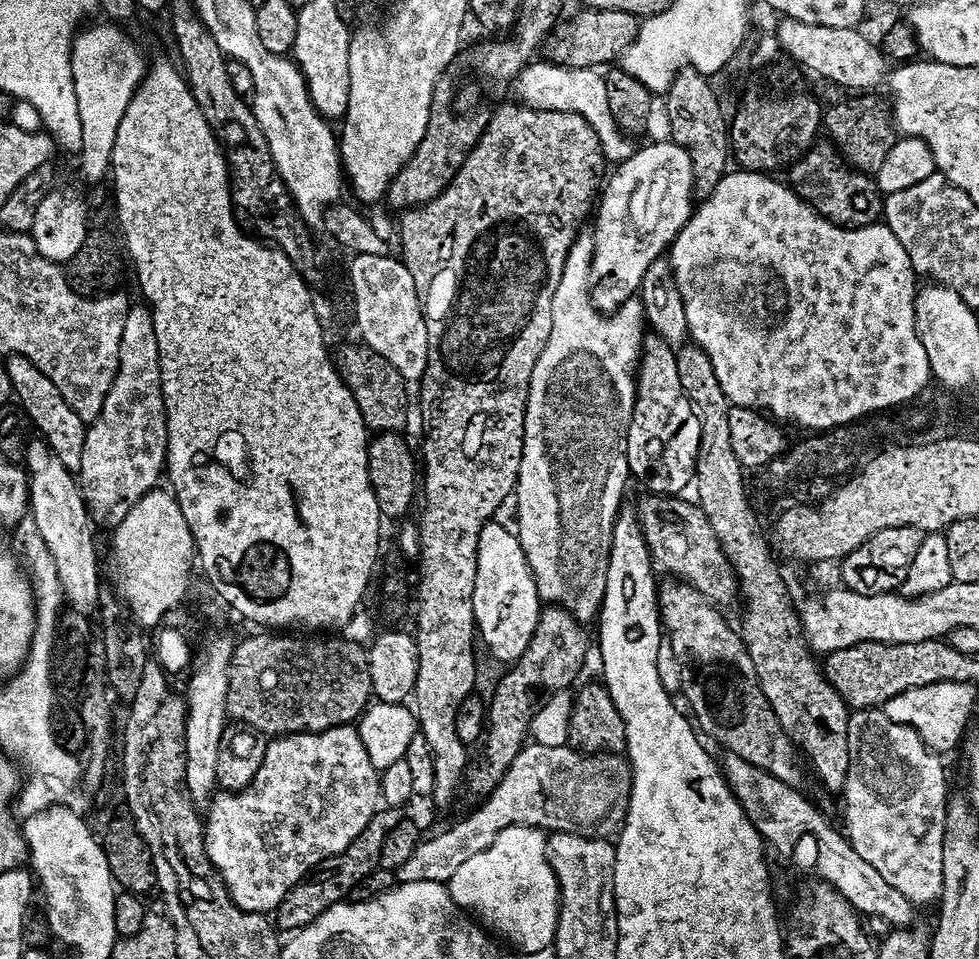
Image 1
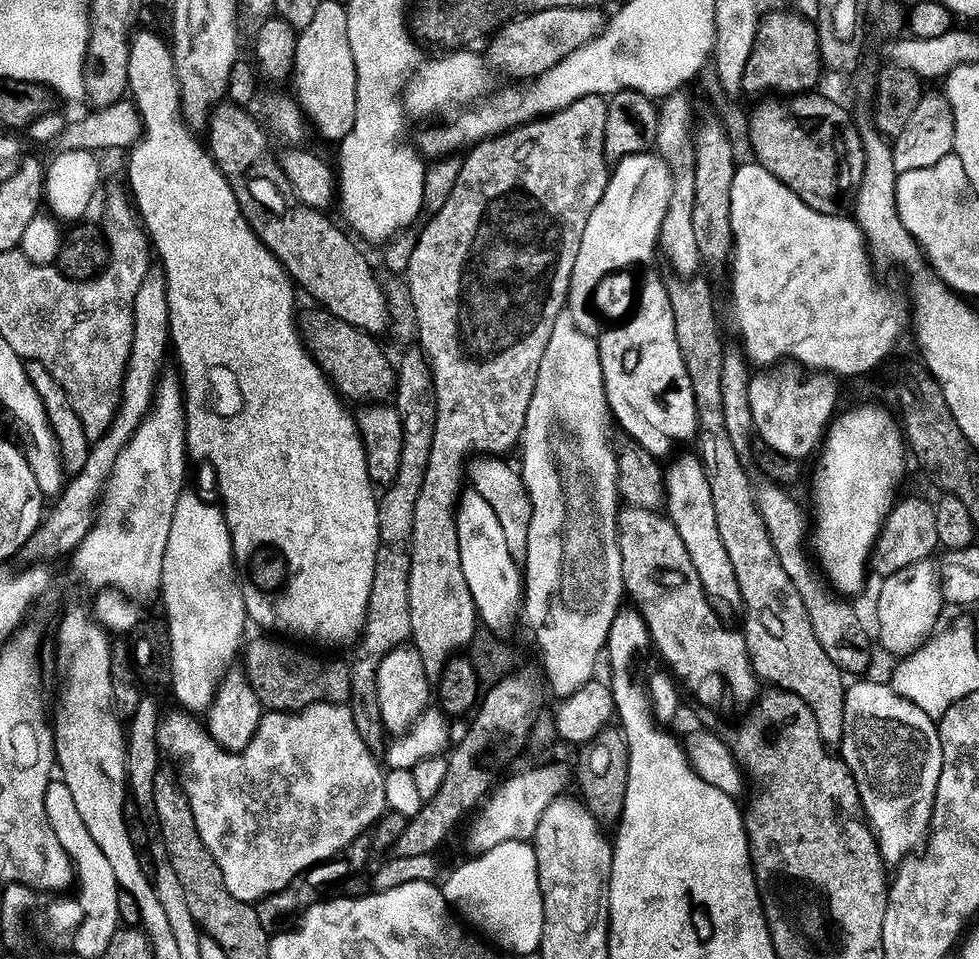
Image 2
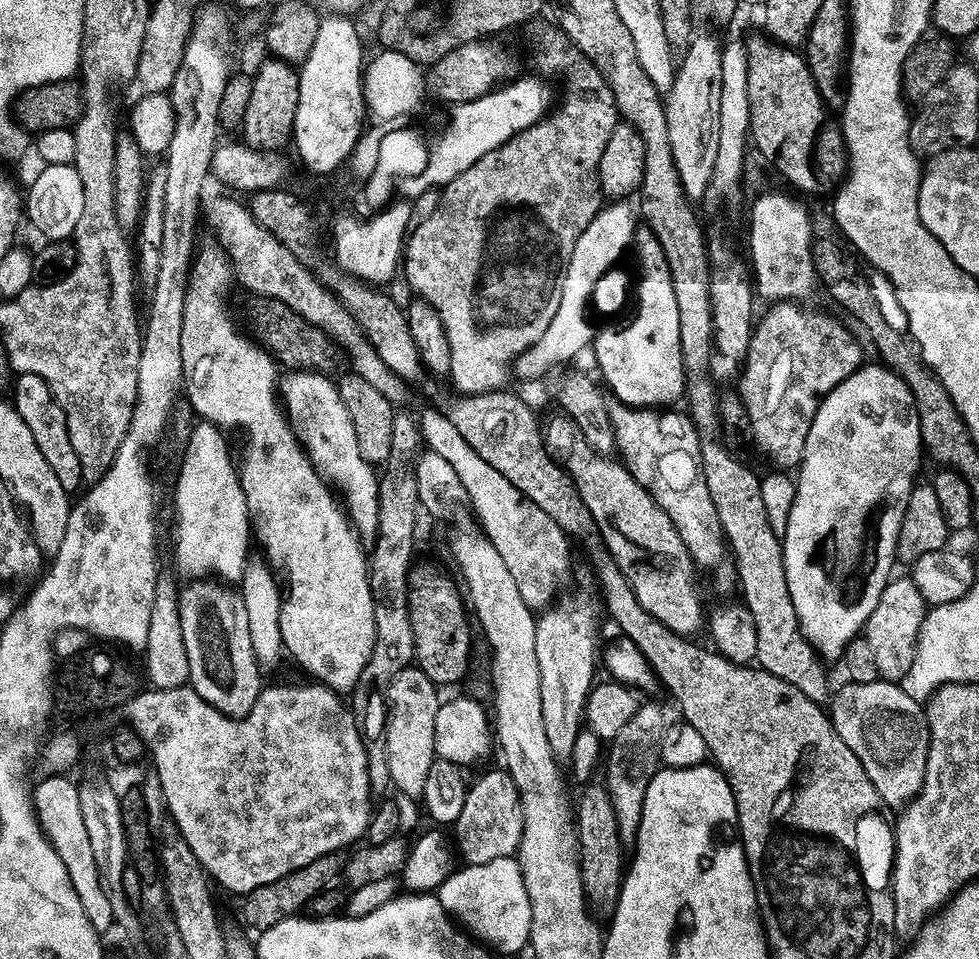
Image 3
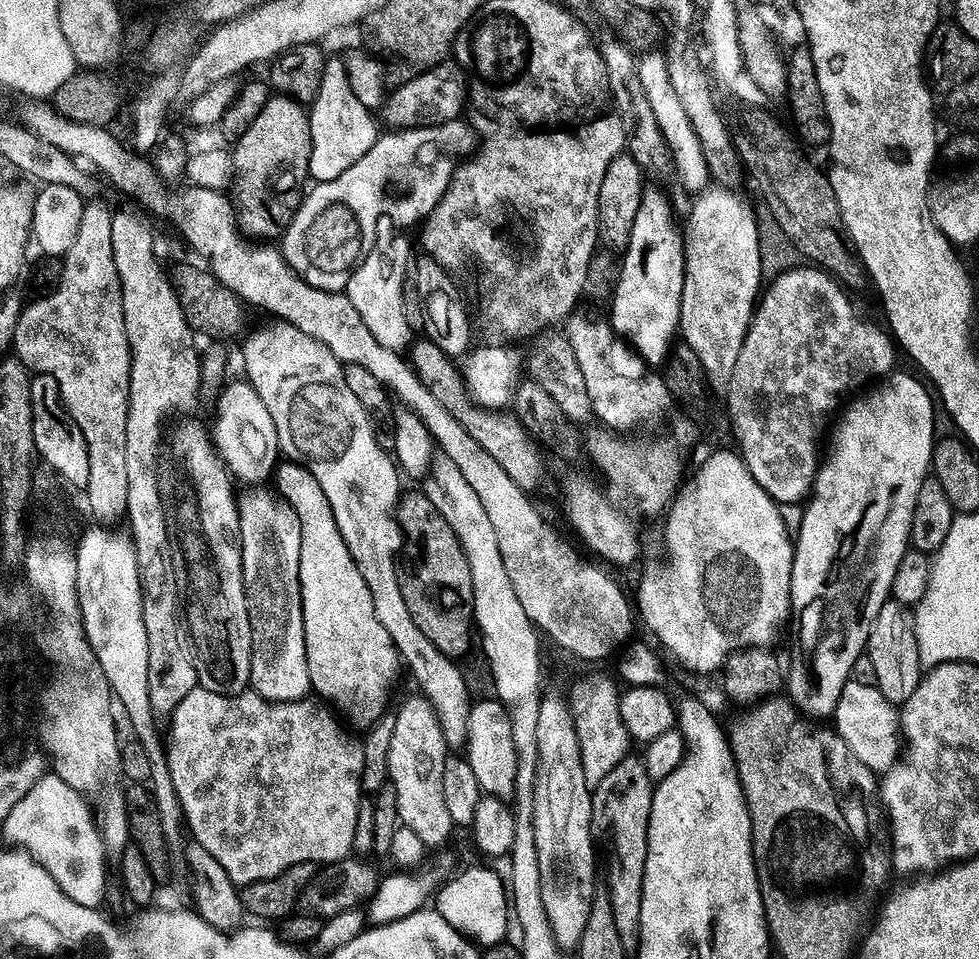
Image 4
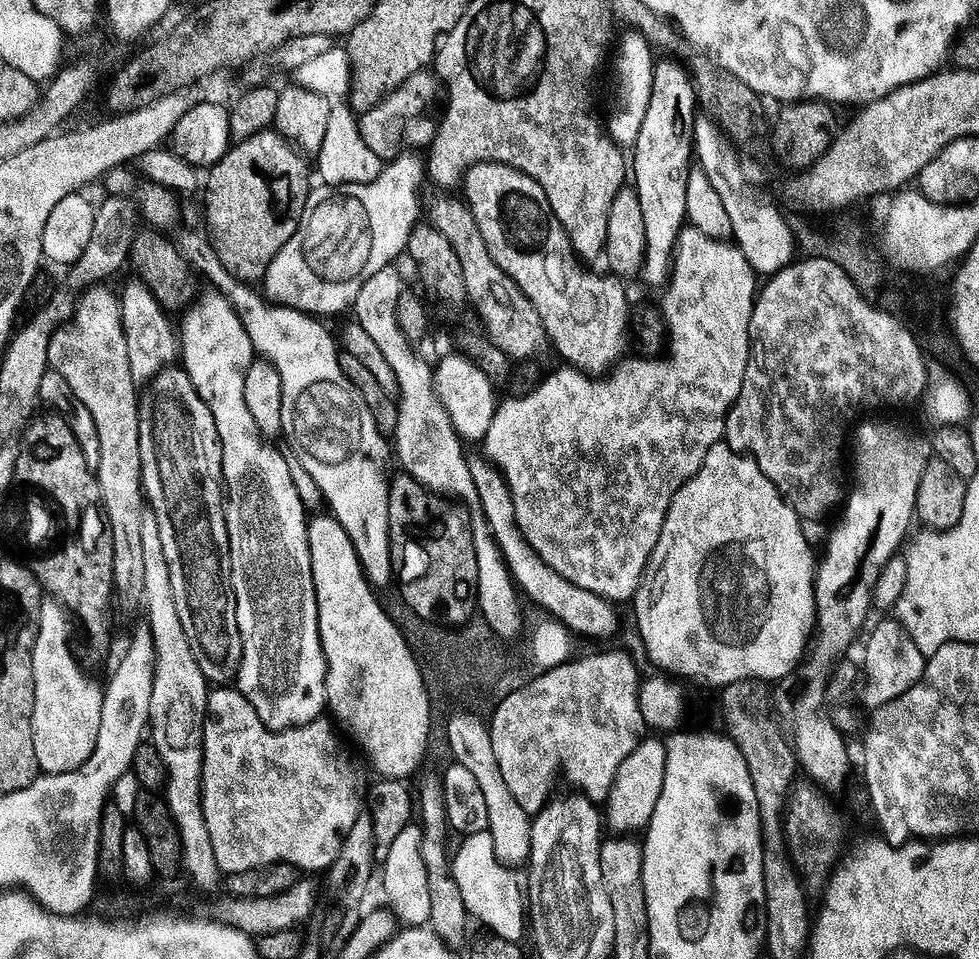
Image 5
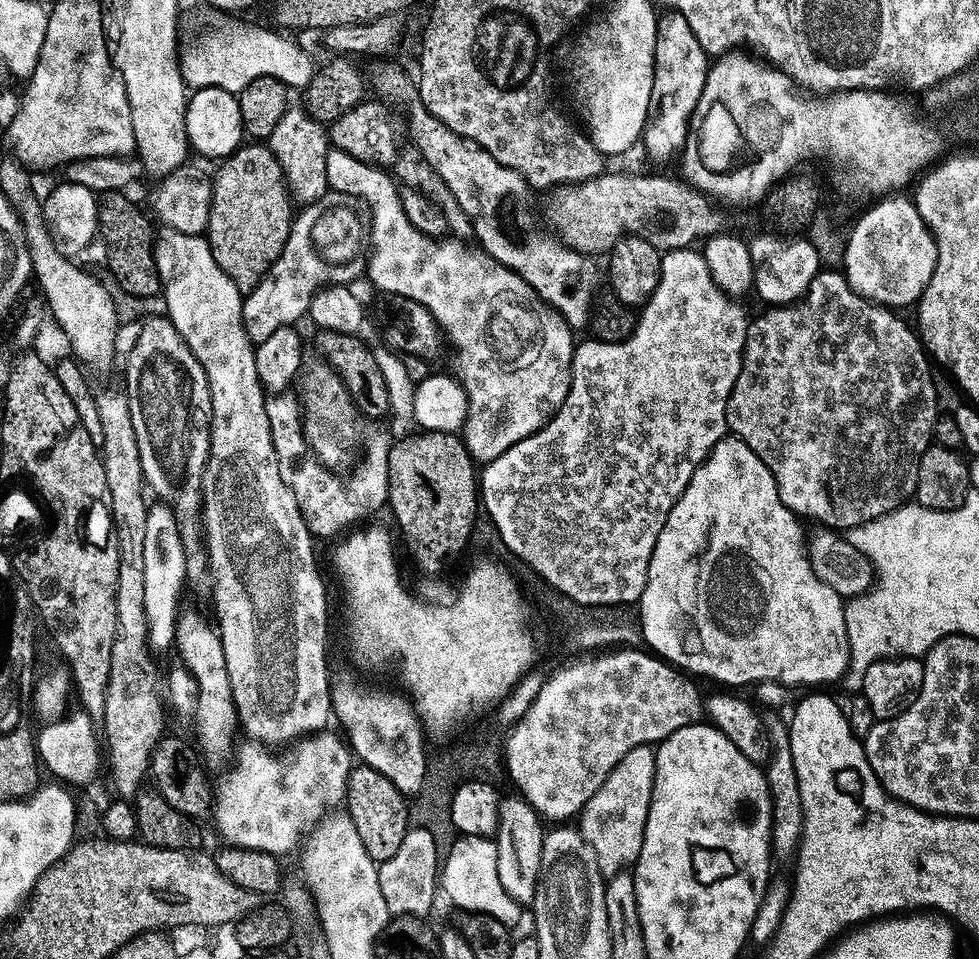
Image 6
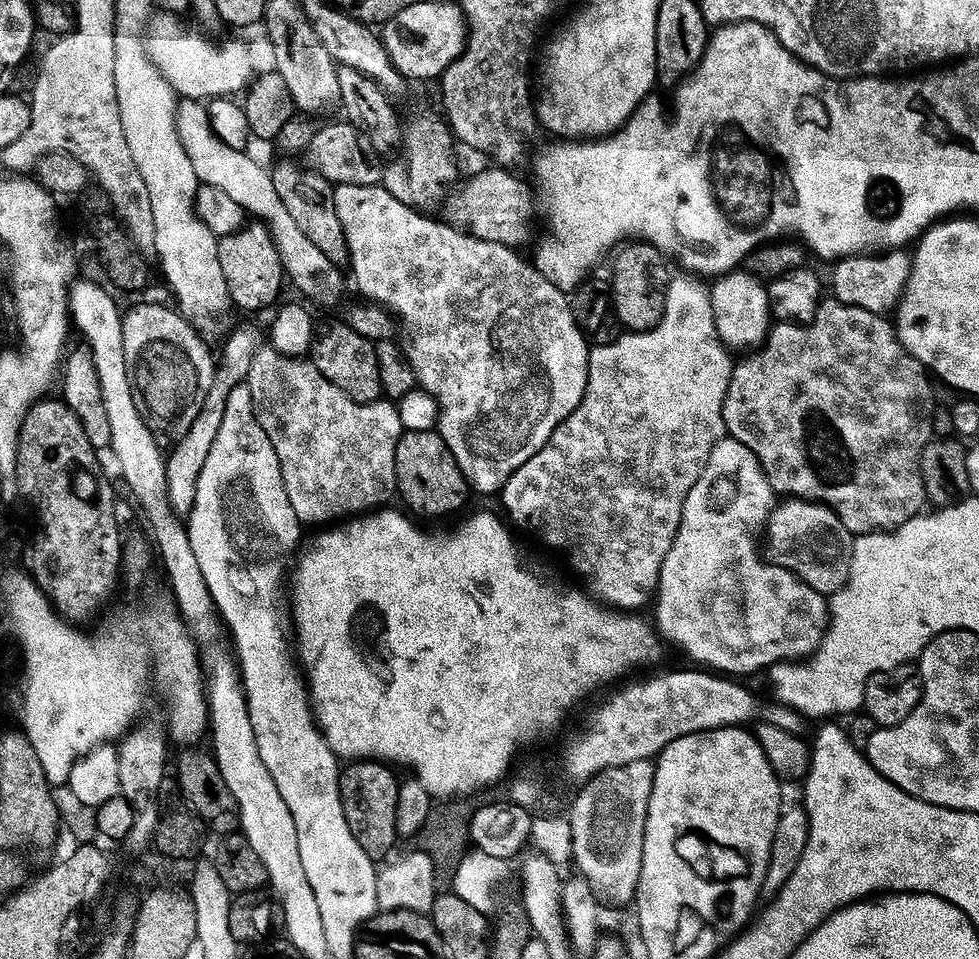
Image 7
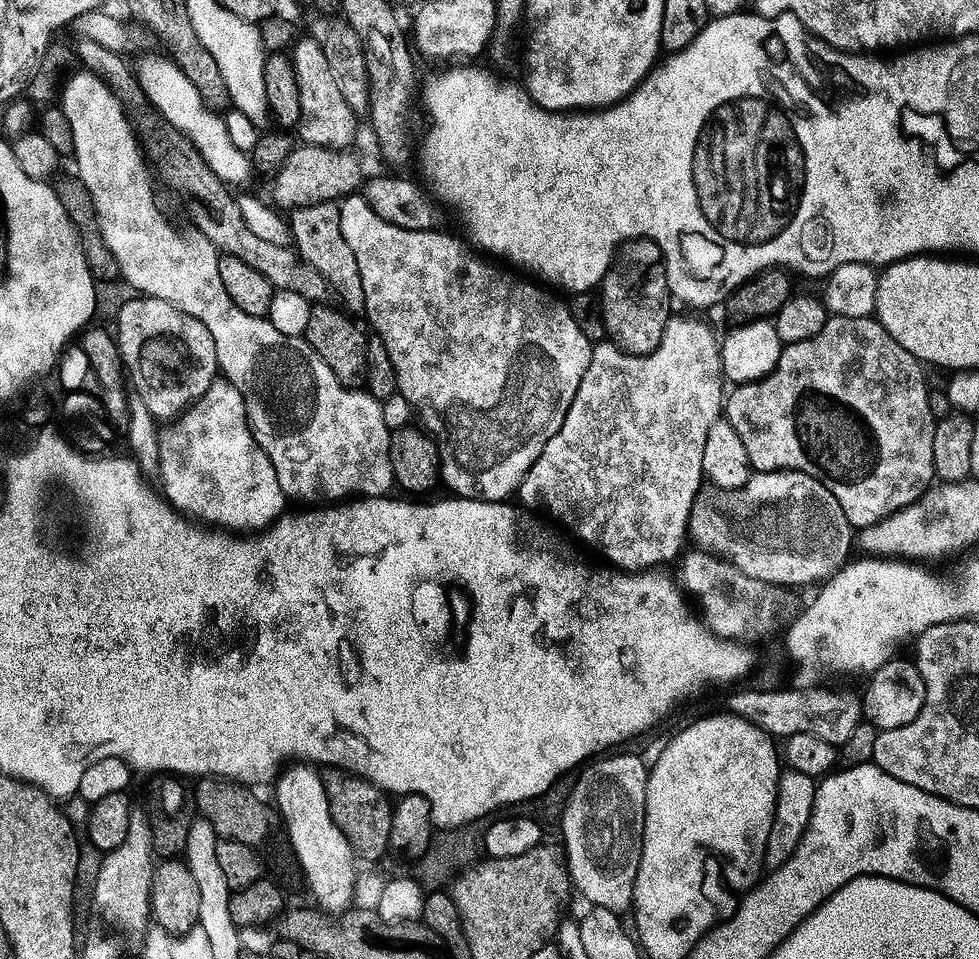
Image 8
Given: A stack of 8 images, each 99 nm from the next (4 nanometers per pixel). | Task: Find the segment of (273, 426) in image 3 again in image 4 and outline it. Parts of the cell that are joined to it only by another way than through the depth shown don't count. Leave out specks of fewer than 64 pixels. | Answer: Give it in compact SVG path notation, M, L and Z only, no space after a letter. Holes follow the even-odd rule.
M284 462L275 469L275 480L275 491L294 510L302 534L300 593L311 691L337 713L345 712L361 730L367 730L389 711L392 687L400 672L402 676L400 653L374 614L370 590L366 590L350 550L346 550L330 502L326 502L314 474L298 463Z

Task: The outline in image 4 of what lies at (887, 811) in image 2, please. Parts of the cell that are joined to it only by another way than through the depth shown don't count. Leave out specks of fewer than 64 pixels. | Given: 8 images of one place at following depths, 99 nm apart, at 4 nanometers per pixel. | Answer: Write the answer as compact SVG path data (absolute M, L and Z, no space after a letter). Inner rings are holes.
M850 678L839 694L838 706L834 713L834 730L862 758L873 772L882 774L890 765L896 763L902 752L902 733L900 731L900 714L897 705L880 692L877 686L860 684Z

